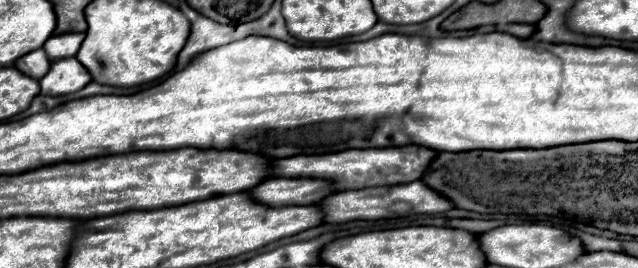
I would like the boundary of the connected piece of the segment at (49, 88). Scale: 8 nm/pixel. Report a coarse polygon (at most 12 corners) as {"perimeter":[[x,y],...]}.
{"perimeter":[[76,58],[52,62],[44,96],[78,92],[90,72]]}

